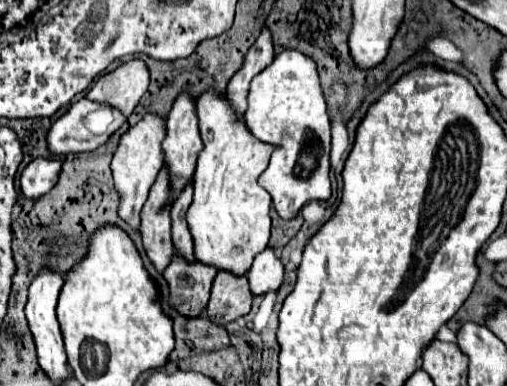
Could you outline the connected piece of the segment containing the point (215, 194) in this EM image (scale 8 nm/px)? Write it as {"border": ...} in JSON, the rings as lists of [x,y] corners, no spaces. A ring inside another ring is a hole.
{"border":[[[208,87],[198,97],[198,117],[204,149],[194,171],[194,201],[188,209],[188,225],[194,237],[194,257],[234,275],[246,275],[256,253],[270,239],[270,195],[258,185],[260,173],[268,167],[274,147],[252,135],[226,93]]]}

